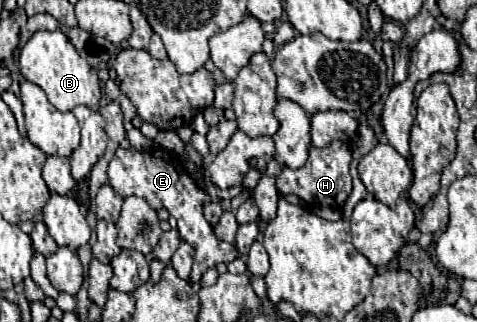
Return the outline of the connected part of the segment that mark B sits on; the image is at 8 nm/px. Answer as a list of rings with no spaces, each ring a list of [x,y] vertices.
[[[61,30],[35,32],[33,38],[21,48],[19,70],[25,76],[25,80],[37,84],[47,94],[49,102],[61,112],[71,112],[75,106],[97,108],[101,100],[101,88],[99,88],[97,74],[77,54],[77,50],[71,46],[71,42]]]

